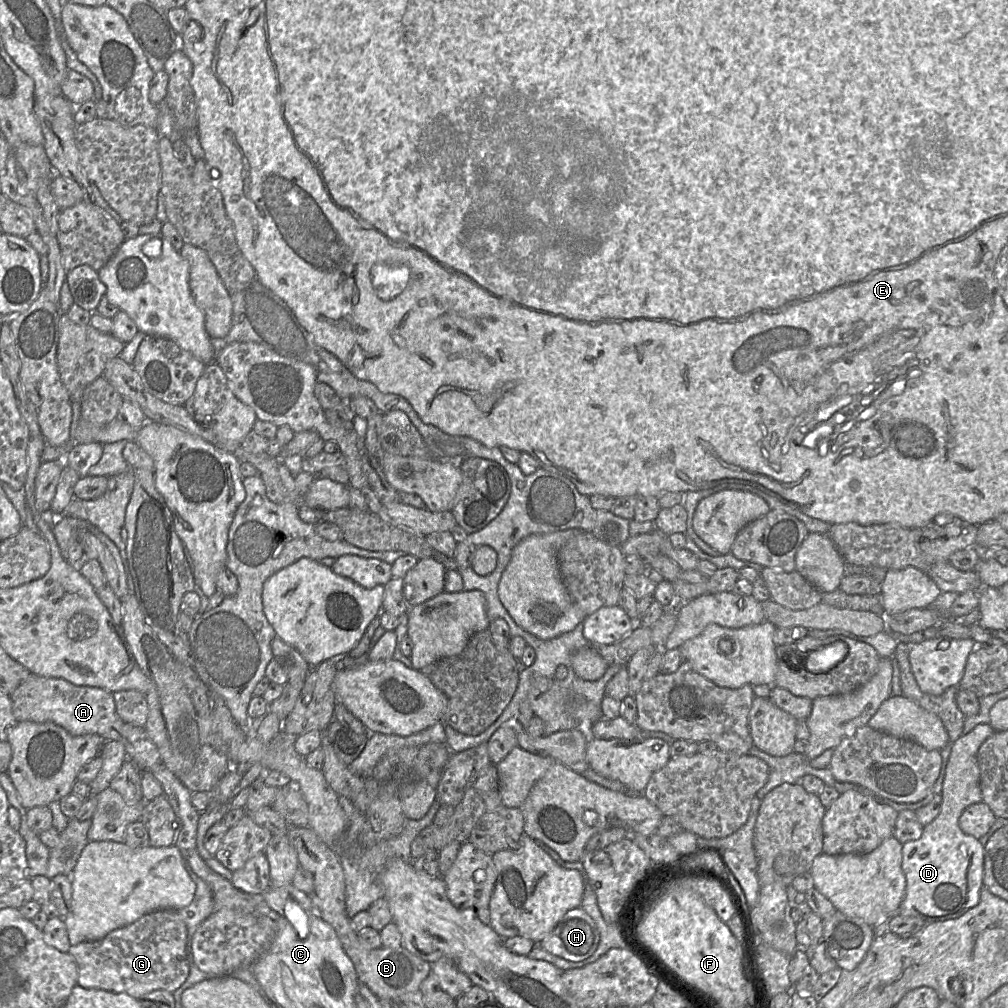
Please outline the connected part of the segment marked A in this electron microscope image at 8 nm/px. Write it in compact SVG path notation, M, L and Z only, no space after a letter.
M31 673L10 695L12 713L17 722L51 722L72 736L98 734L106 741L121 742L127 757L145 769L162 764L157 747L144 727L124 722L116 712L113 694L99 687L77 686L61 678L42 677Z

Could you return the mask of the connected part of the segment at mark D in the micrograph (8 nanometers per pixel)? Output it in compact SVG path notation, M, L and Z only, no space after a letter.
M979 724L952 744L941 792L941 810L934 820L923 828L919 839L902 844L902 870L906 879L906 888L899 914L918 917L926 923L934 923L957 919L979 903L980 890L984 886L984 846L977 838L965 834L960 829L959 818L968 806L983 800L977 754L980 746L993 733L994 730L989 724Z

